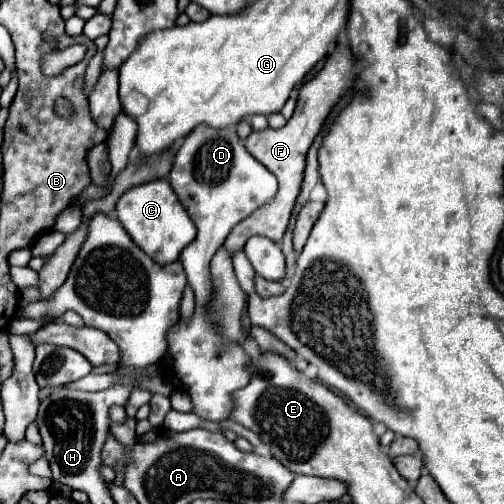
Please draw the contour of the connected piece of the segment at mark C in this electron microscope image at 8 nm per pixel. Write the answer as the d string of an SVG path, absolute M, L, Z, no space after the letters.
M164 179L150 181L134 189L128 189L120 197L114 215L122 223L126 233L132 237L132 241L158 265L168 265L176 261L182 249L186 249L196 237L196 227L192 219L180 205L170 183Z

